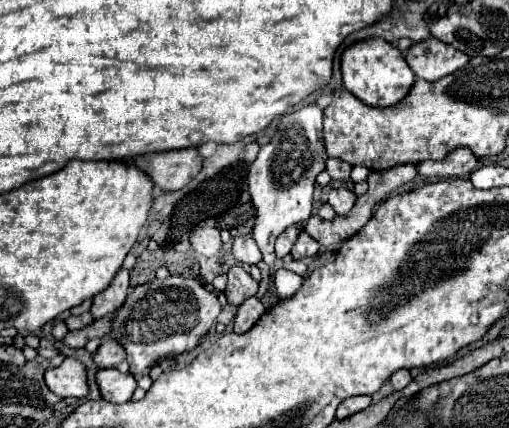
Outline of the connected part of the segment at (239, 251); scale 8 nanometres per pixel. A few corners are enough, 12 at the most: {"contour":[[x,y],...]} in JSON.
{"contour":[[237,237],[233,253],[241,263],[259,265],[263,257],[253,237]]}

